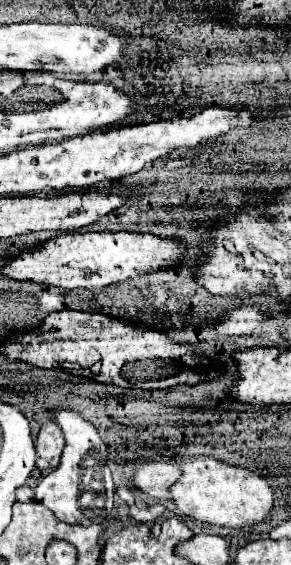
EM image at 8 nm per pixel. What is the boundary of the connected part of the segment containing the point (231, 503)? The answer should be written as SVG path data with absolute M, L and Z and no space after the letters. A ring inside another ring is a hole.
M198 456L190 460L180 462L184 474L182 478L172 486L172 502L178 506L178 510L198 522L226 526L226 528L242 528L246 524L262 524L266 522L272 506L274 506L274 494L266 480L258 476L256 472L250 472L246 468L228 466L224 462L214 460L212 456Z

